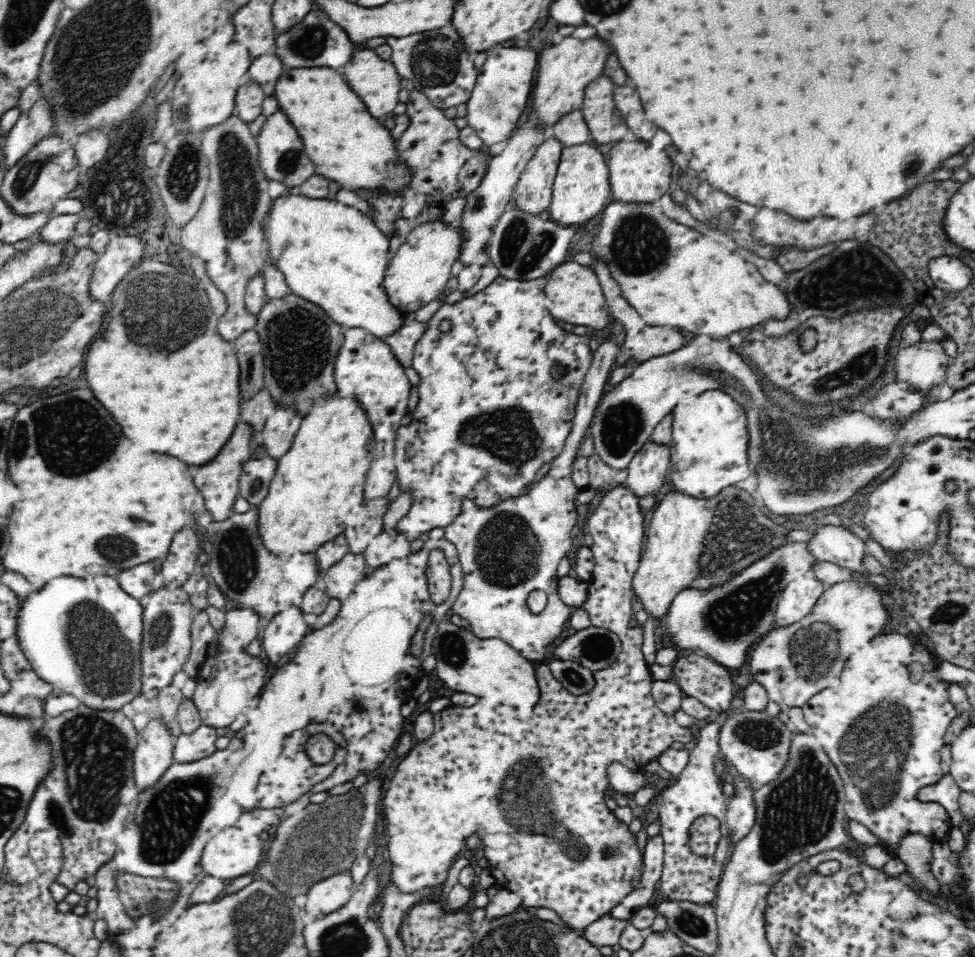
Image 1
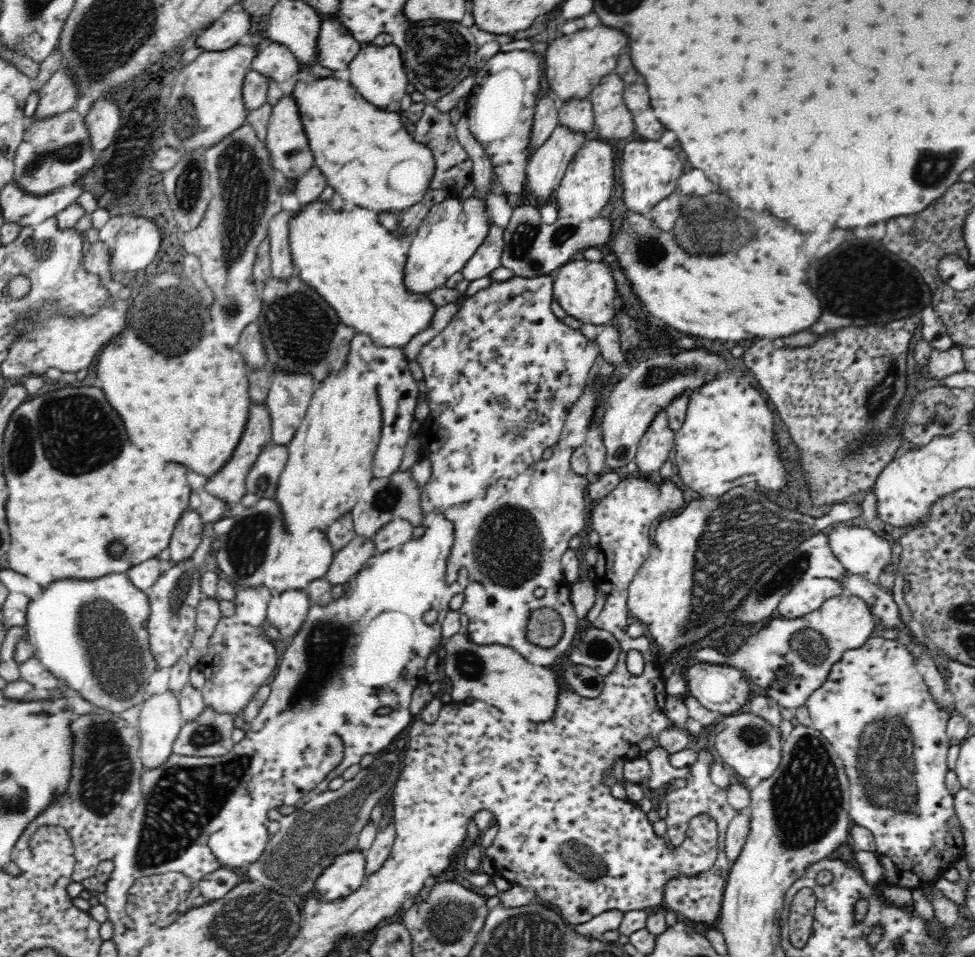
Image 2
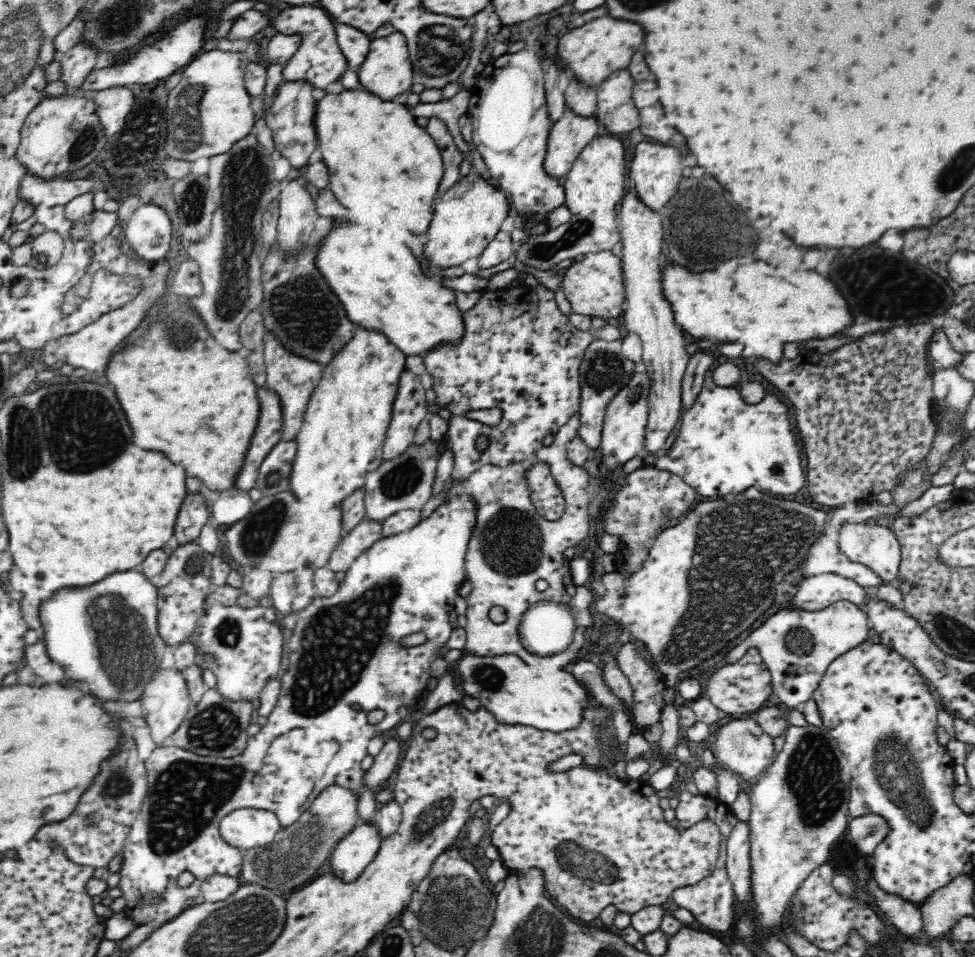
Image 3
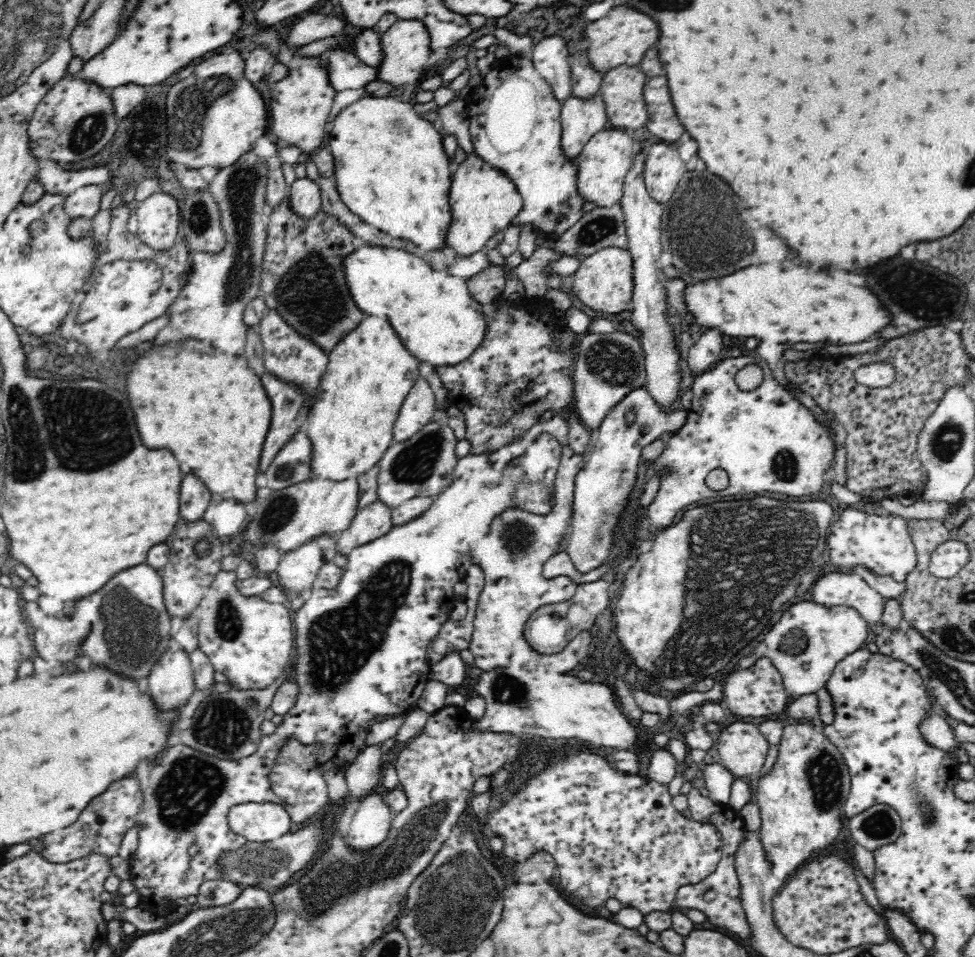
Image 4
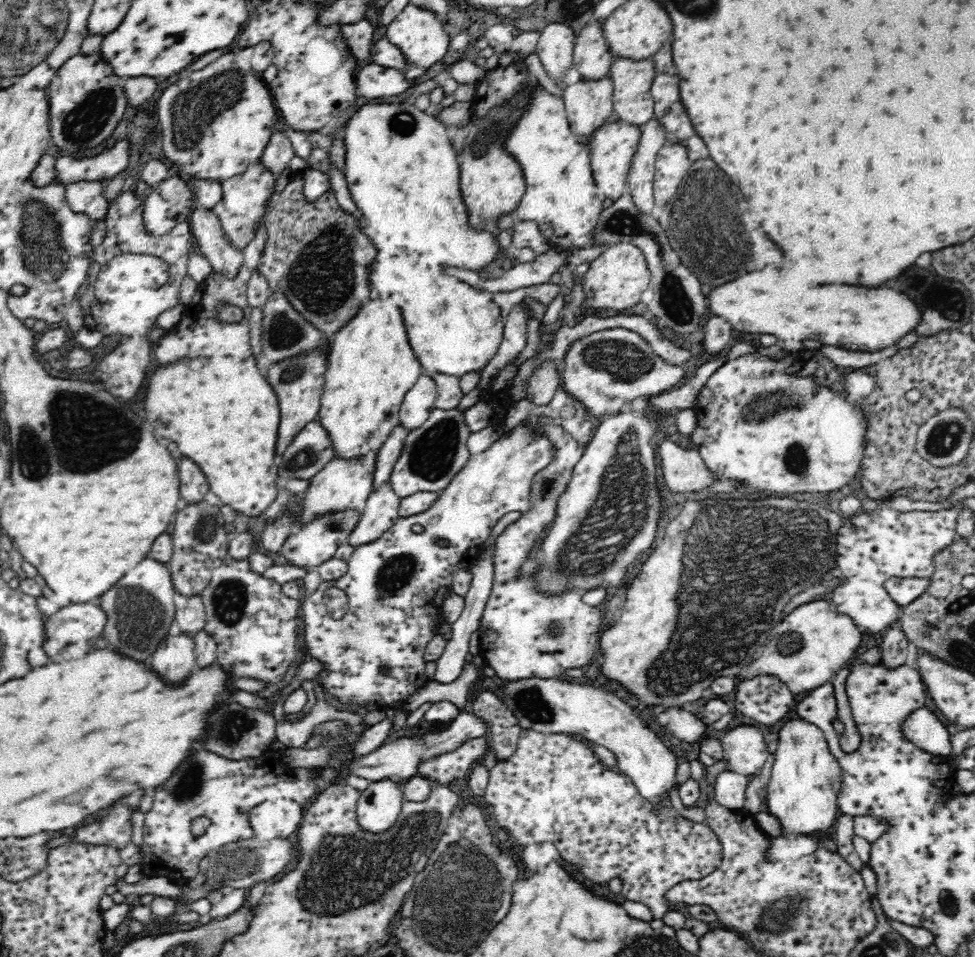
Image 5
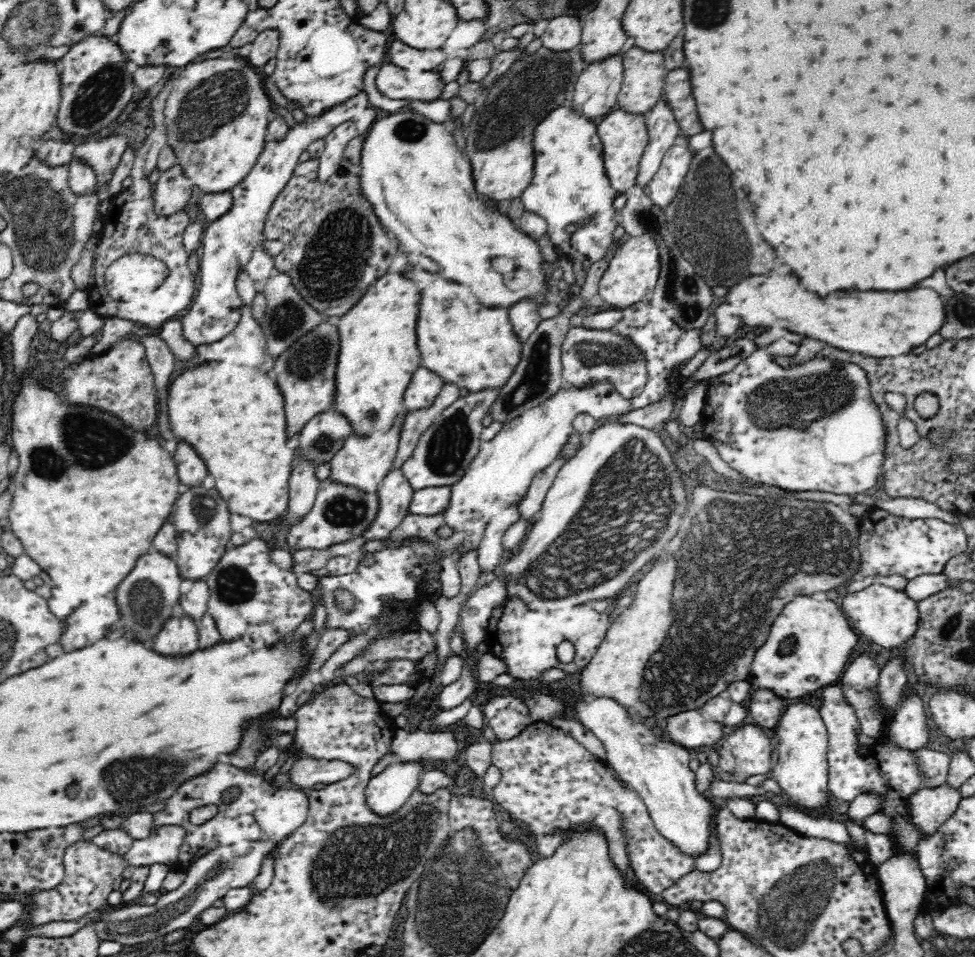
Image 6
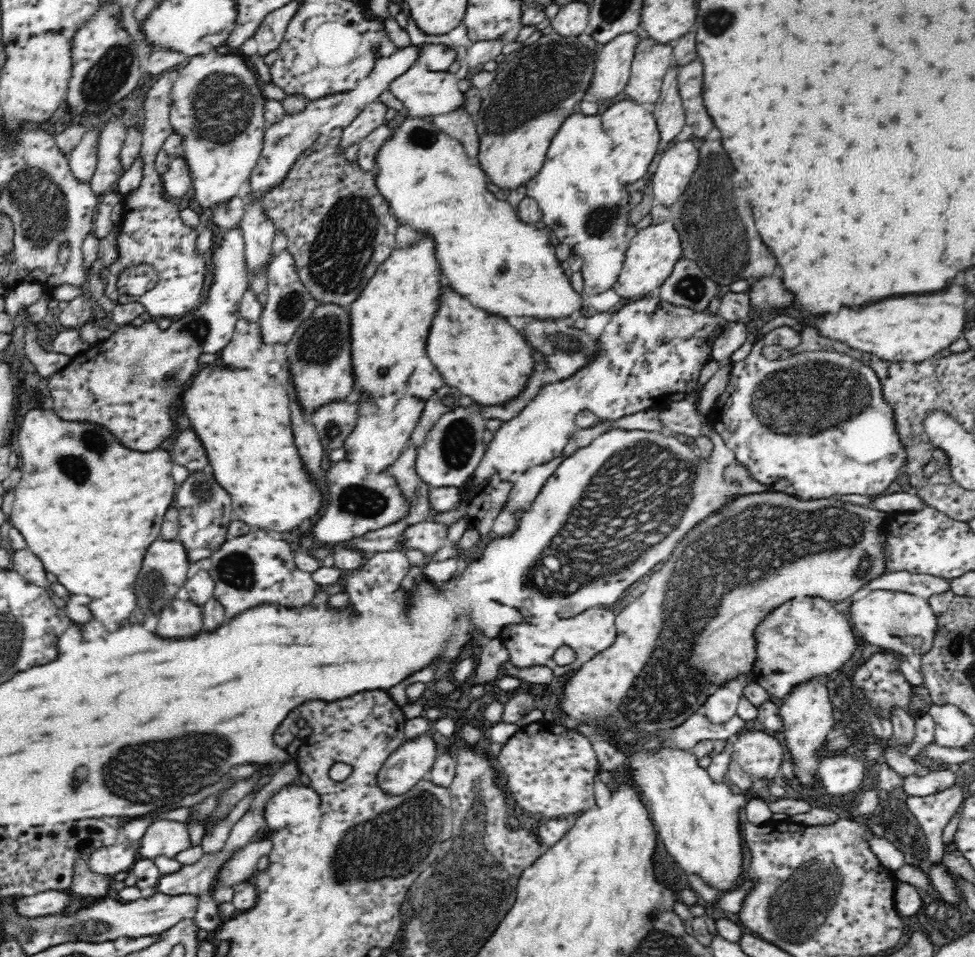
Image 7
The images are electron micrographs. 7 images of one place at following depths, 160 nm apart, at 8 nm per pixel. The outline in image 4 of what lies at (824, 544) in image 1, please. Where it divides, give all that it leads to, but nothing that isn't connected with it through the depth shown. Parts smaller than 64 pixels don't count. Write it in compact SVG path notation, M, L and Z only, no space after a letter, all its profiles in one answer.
M860 510L839 511L840 520L836 520L827 536L828 559L830 563L848 571L860 565L871 572L890 576L898 582L916 567L916 549L907 530L907 520L888 513L876 514Z

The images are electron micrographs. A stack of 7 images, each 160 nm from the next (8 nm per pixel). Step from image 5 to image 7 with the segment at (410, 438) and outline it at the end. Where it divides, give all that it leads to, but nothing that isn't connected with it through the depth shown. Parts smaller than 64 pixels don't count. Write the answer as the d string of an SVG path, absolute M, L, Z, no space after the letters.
M464 401L454 410L442 414L436 424L425 436L423 445L417 449L414 469L418 477L429 487L442 486L462 487L480 462L486 442L482 437L486 426L486 418L479 411L480 404Z

